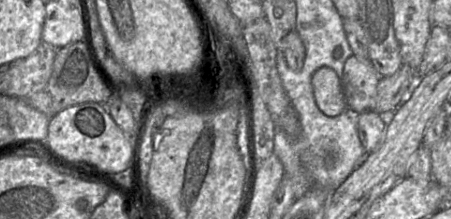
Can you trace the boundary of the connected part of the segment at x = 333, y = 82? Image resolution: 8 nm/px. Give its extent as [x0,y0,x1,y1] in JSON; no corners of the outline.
[311,68,347,117]

